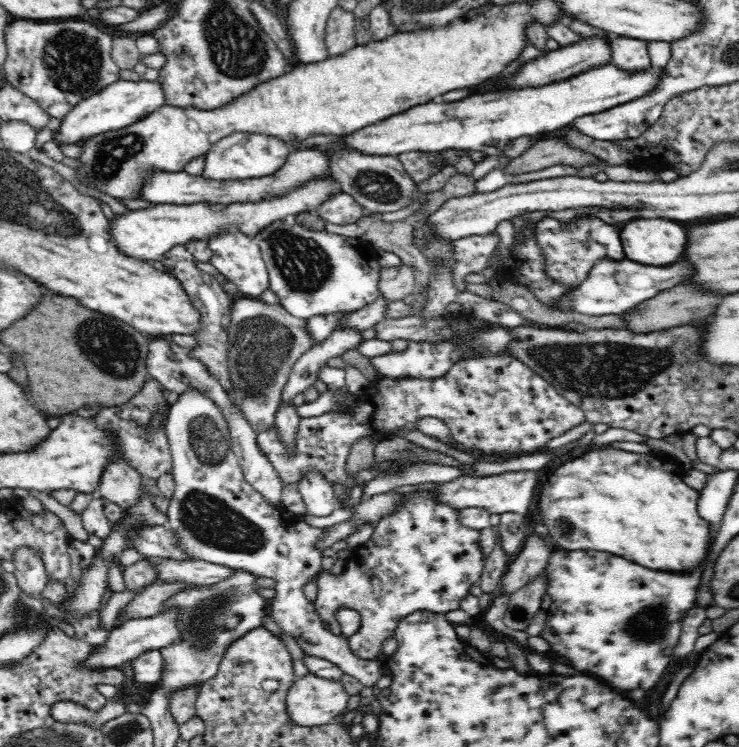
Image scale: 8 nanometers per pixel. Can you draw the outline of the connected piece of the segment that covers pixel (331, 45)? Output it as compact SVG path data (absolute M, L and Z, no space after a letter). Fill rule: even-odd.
M339 6L330 12L324 36L330 56L342 55L357 45L353 35L354 29L355 16L352 12L344 12Z

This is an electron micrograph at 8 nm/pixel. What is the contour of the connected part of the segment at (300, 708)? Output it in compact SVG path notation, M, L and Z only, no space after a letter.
M308 674L291 681L285 709L296 726L312 728L330 724L344 710L348 697L341 682Z

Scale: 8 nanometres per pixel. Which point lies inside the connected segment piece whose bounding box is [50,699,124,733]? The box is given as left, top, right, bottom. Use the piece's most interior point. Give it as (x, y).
(66, 711)

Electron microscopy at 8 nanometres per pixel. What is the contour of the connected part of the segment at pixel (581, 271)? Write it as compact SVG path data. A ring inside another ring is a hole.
M593 215L574 220L566 228L560 227L560 223L552 218L538 221L536 237L542 245L542 253L547 258L547 272L556 282L562 282L569 288L577 288L584 278L588 276L588 270L598 260L624 260L625 254L620 246L619 232L612 230L599 218Z

